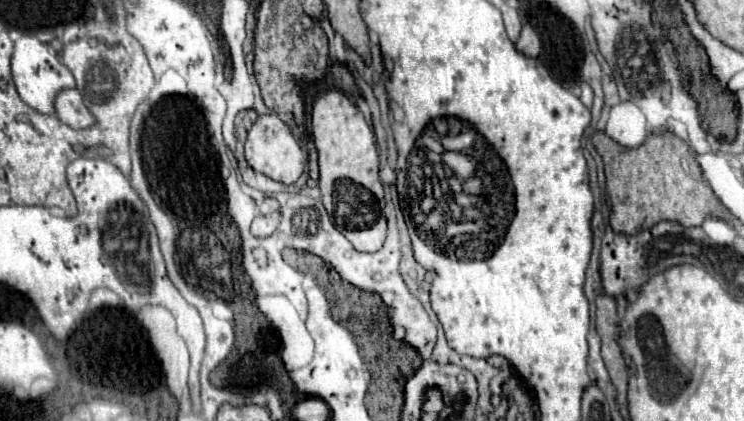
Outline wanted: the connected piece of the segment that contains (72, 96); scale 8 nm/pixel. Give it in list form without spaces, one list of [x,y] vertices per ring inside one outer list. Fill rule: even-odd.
[[[77,89],[63,91],[57,97],[57,117],[73,129],[87,129],[95,125],[95,117],[83,103],[83,97]]]

